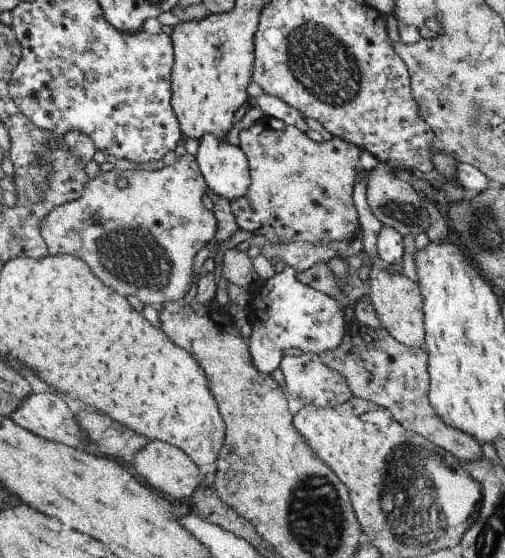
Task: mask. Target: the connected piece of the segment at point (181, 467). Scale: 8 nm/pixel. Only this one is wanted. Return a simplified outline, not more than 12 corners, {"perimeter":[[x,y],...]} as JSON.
{"perimeter":[[158,439],[129,460],[146,485],[188,500],[203,474]]}

